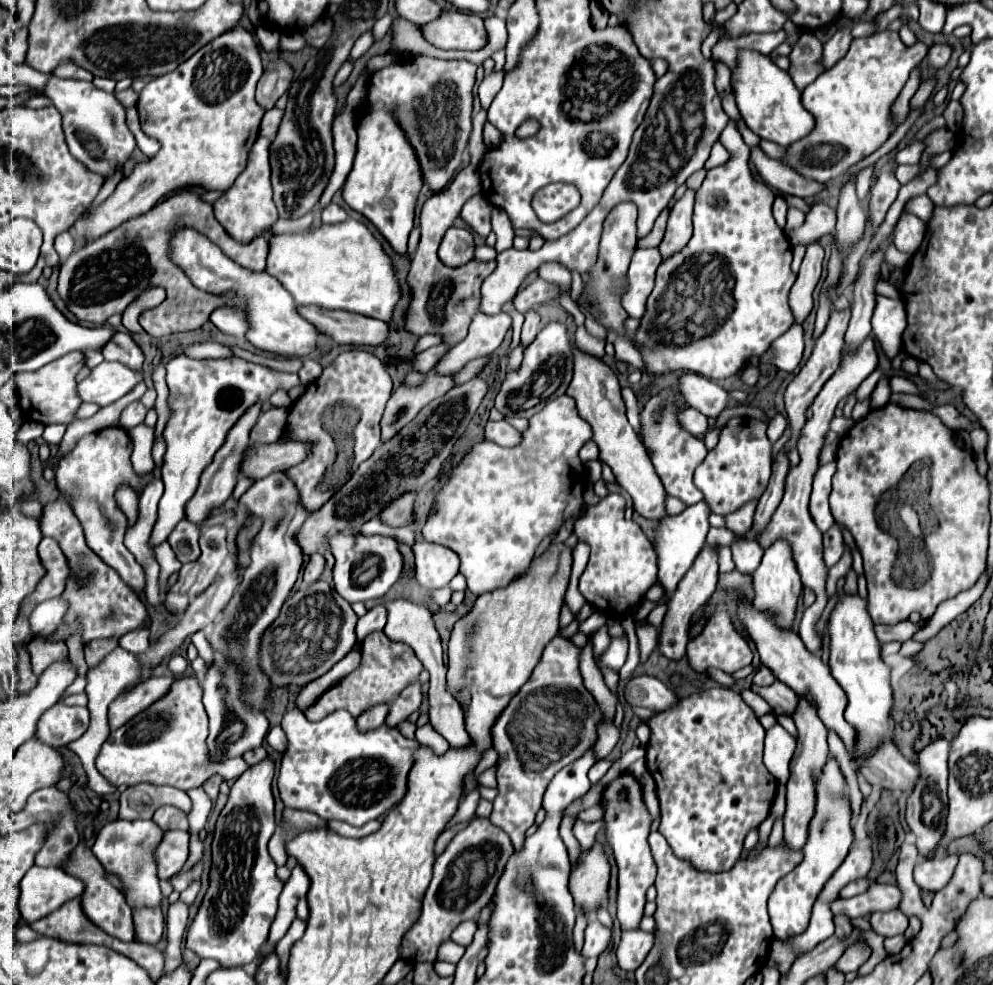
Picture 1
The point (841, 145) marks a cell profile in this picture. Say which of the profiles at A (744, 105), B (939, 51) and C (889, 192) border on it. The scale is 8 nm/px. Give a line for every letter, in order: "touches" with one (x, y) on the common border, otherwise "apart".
A: touches (812, 121)
B: touches (927, 50)
C: apart

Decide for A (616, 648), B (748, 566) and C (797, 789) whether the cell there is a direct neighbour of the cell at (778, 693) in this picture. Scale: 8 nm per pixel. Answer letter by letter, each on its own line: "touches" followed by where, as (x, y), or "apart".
A: apart
B: apart
C: touches (796, 707)

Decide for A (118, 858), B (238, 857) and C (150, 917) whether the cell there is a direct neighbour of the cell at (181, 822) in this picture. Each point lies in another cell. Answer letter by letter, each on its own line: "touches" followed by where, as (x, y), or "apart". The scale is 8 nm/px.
A: touches (157, 824)
B: apart
C: apart

